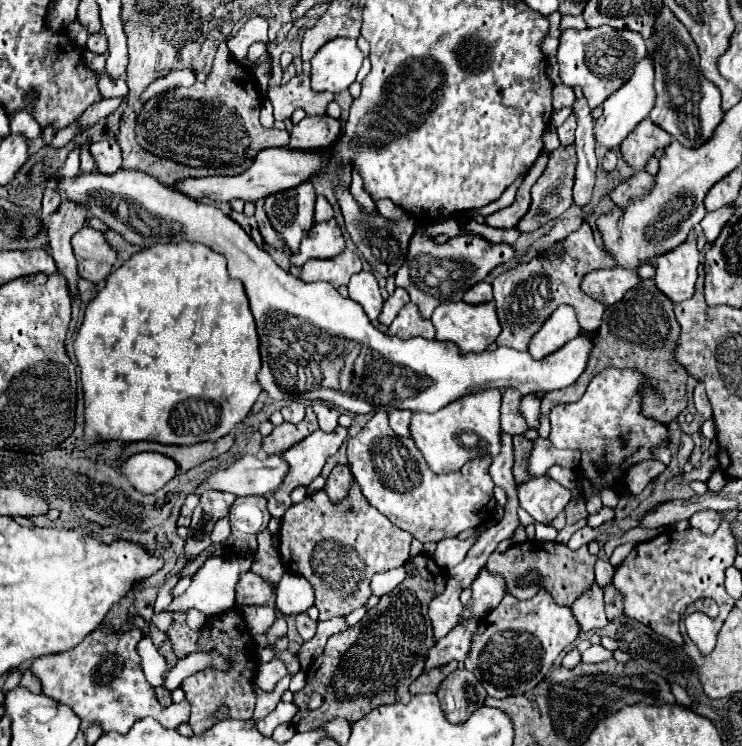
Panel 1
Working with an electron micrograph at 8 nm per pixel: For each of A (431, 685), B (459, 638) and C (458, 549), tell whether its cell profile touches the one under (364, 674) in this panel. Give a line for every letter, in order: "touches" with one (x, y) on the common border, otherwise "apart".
A: touches (415, 678)
B: touches (427, 655)
C: touches (437, 564)

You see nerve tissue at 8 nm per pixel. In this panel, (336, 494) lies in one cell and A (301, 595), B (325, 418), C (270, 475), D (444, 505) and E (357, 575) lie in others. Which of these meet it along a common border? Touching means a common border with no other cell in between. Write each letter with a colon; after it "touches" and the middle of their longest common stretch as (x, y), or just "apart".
A: apart
B: apart
C: apart
D: touches (350, 471)
E: touches (329, 496)

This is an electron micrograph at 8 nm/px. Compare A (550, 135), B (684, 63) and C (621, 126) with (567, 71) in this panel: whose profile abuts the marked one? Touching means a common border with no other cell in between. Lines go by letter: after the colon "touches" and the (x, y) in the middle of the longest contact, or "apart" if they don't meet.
A: apart
B: touches (647, 48)
C: touches (627, 80)

